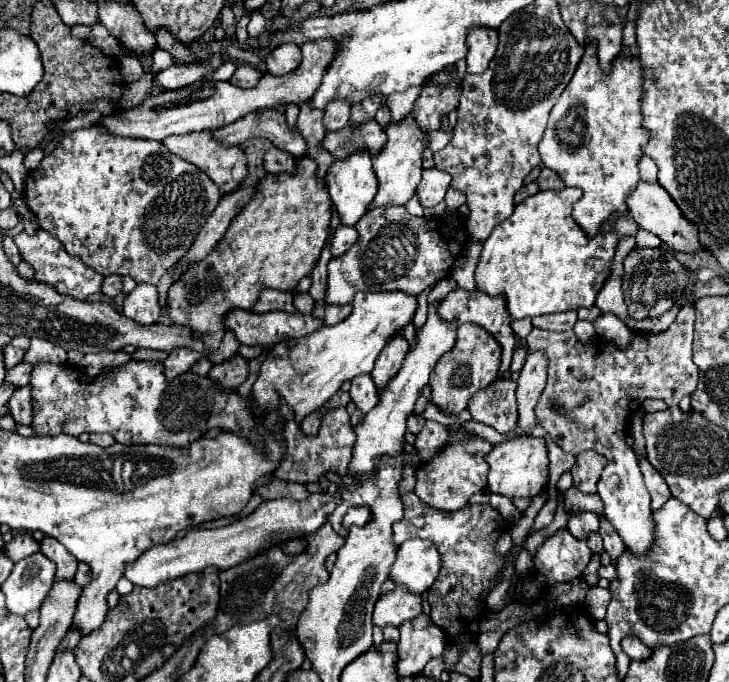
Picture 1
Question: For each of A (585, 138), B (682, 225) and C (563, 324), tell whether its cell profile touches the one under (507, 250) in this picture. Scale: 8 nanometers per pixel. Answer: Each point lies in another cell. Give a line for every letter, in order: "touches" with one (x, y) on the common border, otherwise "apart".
A: touches (581, 226)
B: touches (634, 221)
C: touches (555, 313)

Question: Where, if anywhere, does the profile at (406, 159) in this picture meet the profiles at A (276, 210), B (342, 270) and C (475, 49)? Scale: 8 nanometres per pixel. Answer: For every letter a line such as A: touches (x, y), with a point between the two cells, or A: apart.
A: apart
B: touches (386, 205)
C: apart

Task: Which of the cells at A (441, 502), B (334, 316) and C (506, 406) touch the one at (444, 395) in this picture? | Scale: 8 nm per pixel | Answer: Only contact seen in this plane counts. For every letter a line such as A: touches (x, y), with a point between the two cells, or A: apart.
A: apart
B: apart
C: touches (477, 390)

